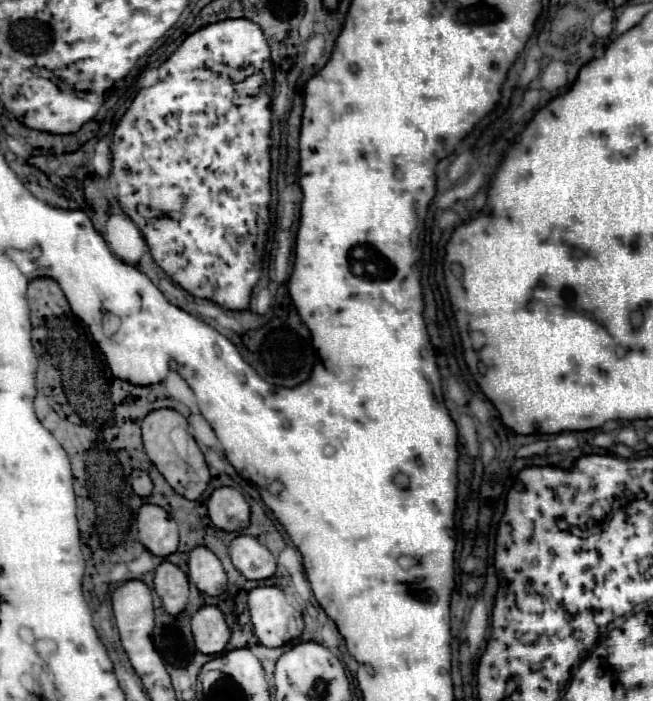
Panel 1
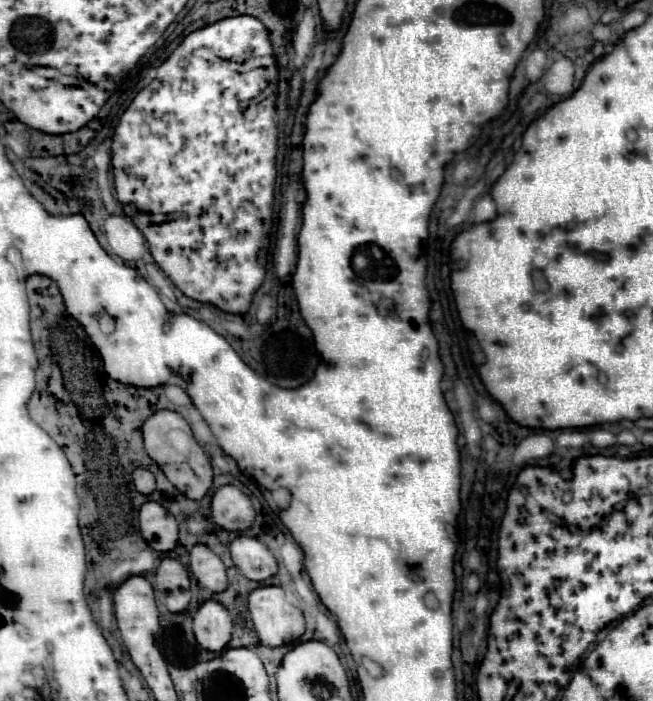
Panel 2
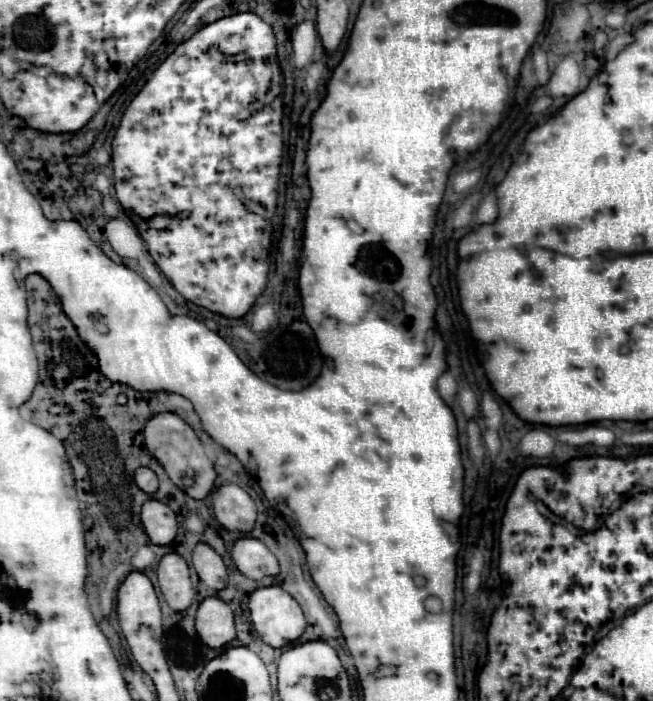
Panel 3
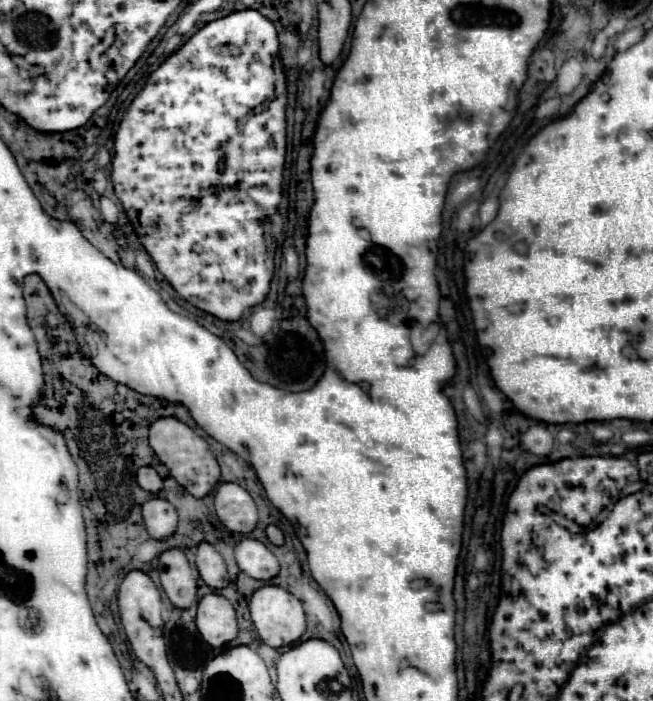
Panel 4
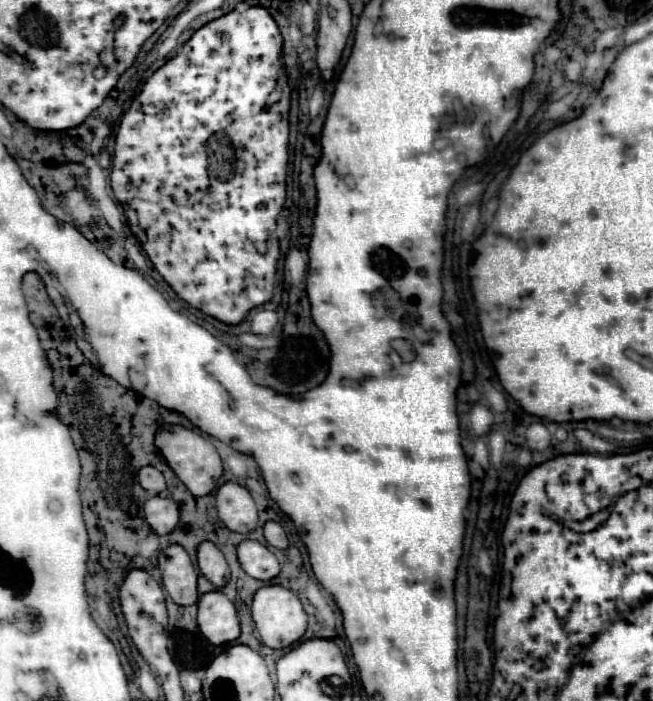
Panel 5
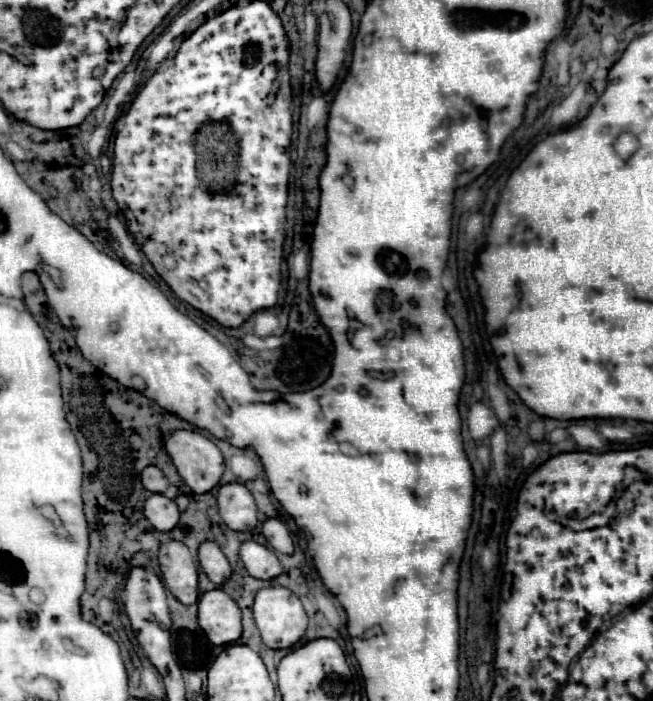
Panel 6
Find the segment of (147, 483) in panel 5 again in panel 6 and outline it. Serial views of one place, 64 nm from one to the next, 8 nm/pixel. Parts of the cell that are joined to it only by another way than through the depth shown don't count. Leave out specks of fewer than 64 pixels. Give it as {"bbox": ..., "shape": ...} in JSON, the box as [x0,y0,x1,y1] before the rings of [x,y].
{"bbox":[142,466,168,494],"shape":[[[156,466],[144,468],[144,472],[142,472],[142,484],[144,484],[146,490],[158,492],[158,494],[164,494],[166,488],[168,488],[168,480],[164,478],[162,470],[156,468]]]}

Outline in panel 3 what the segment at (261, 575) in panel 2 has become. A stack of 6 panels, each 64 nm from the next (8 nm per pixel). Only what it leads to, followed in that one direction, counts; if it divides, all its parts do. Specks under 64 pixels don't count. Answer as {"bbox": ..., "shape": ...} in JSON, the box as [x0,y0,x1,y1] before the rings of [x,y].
{"bbox":[232,536,280,580],"shape":[[[244,536],[234,544],[232,558],[236,562],[236,568],[252,580],[262,580],[280,572],[276,556],[260,540],[250,536]]]}

